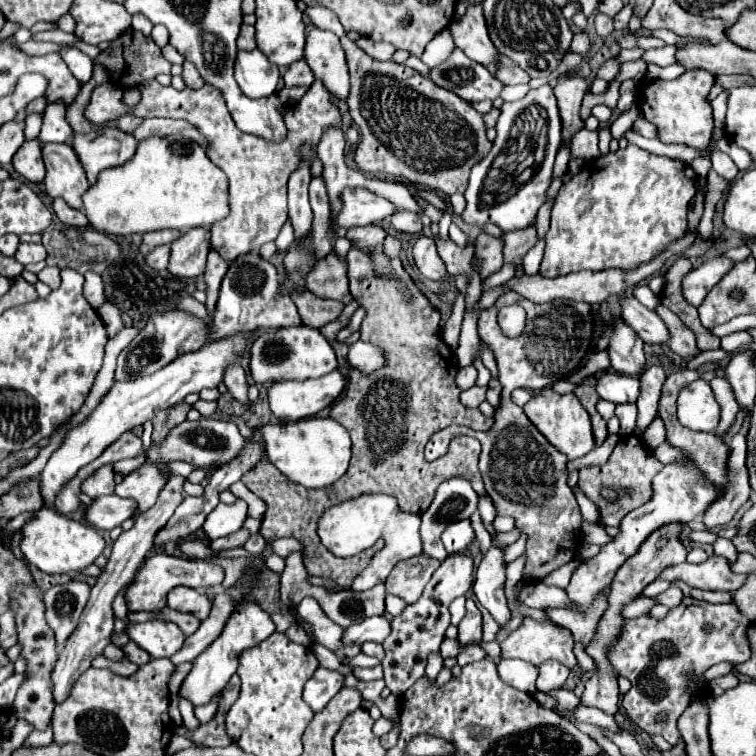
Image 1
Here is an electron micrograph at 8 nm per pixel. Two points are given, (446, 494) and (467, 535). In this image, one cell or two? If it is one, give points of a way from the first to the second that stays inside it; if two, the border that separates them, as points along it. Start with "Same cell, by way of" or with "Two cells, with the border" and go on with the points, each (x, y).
Two cells, with the border (449, 555), (444, 548), (441, 535), (454, 520), (470, 518)

